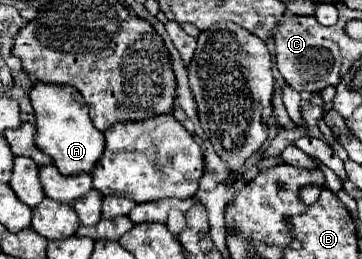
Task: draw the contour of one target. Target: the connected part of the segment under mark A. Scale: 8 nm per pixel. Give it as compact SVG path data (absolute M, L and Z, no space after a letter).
M36 84L30 90L30 100L36 114L36 144L42 148L44 154L48 154L56 168L70 176L86 172L90 174L92 168L98 164L98 160L104 154L104 132L98 132L98 128L90 122L90 114L86 110L86 102L78 90L72 86L62 84Z

